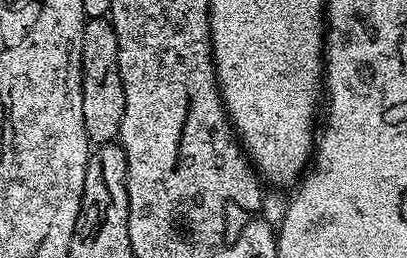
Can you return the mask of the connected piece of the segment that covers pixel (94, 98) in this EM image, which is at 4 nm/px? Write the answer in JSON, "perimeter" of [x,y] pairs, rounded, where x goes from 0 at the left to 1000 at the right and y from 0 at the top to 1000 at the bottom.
{"perimeter":[[[221,70],[206,101],[206,178],[201,182],[201,360],[206,364],[206,504],[224,562],[275,558],[290,543],[295,473],[305,457],[305,318],[295,318],[295,240],[285,116],[268,74]]]}

